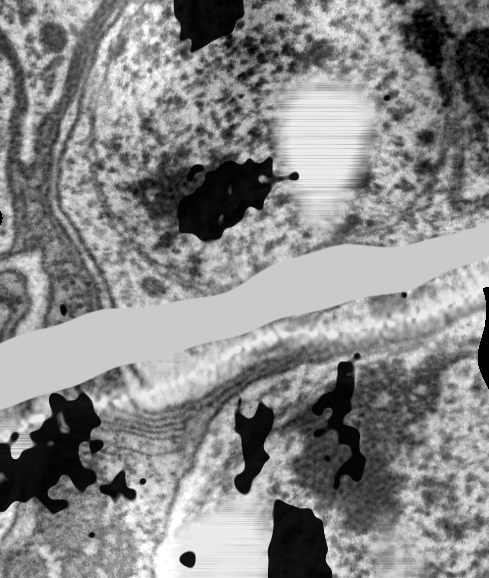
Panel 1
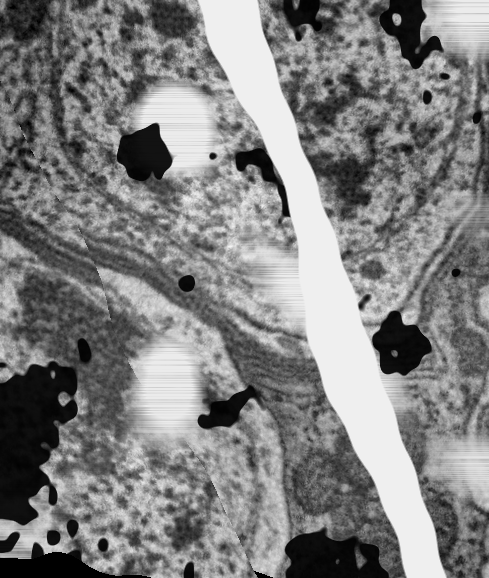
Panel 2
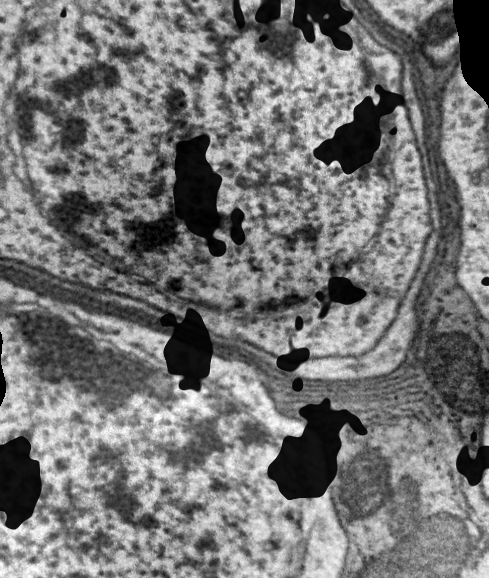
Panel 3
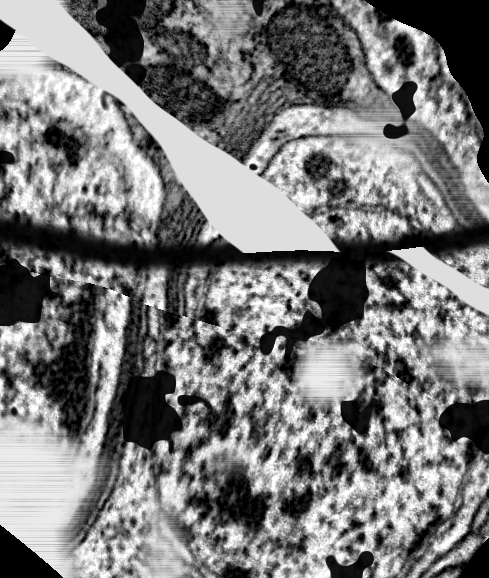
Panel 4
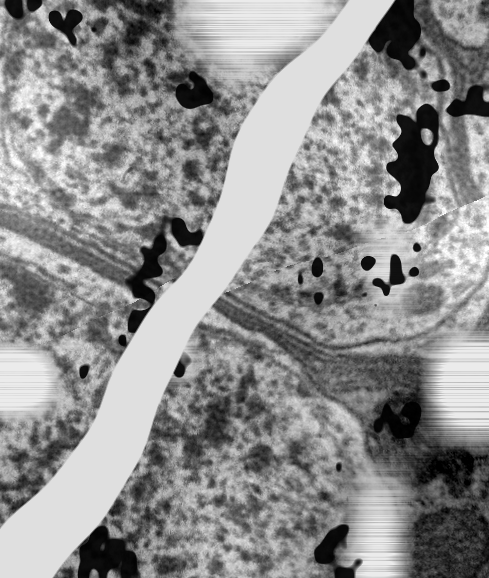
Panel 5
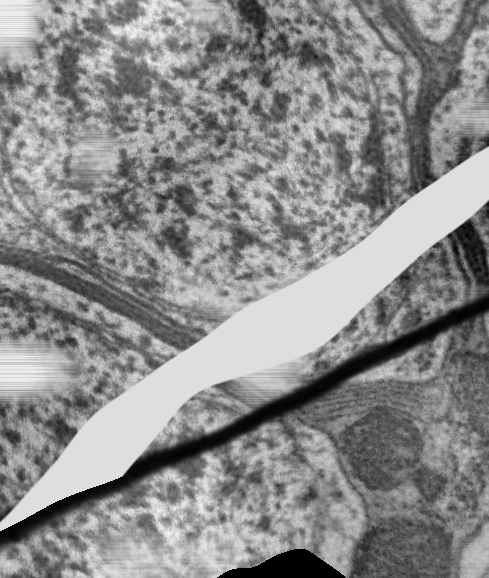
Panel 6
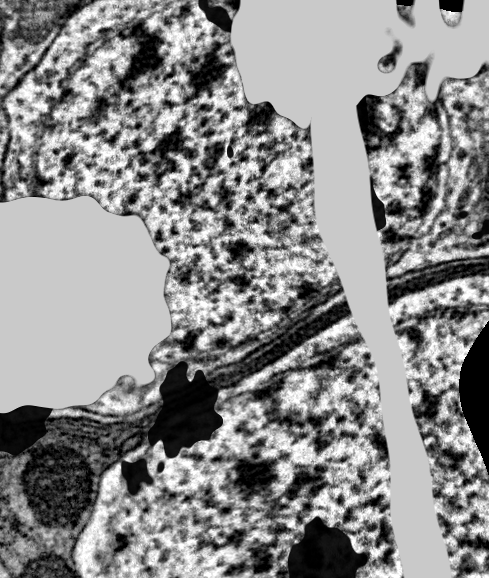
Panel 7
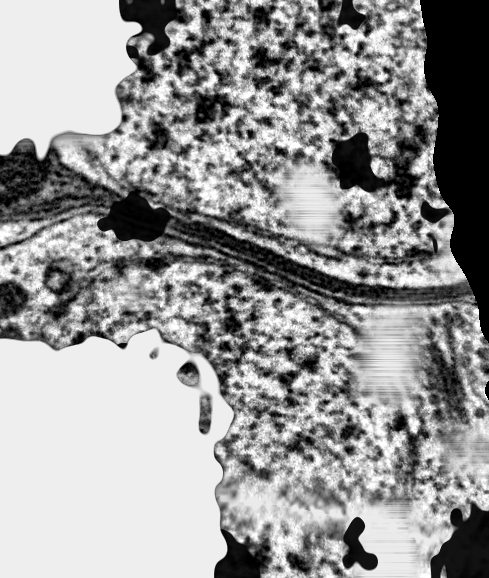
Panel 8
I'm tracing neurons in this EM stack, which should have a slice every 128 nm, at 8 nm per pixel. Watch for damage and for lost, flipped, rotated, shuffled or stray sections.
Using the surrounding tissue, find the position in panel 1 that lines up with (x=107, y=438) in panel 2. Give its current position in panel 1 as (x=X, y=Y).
(x=346, y=493)

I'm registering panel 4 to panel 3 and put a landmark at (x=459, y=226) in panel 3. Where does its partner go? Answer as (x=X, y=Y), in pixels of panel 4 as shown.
(x=431, y=140)

